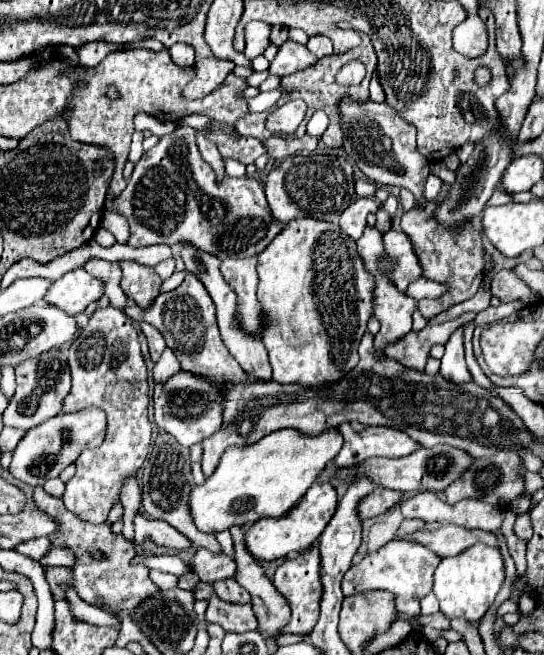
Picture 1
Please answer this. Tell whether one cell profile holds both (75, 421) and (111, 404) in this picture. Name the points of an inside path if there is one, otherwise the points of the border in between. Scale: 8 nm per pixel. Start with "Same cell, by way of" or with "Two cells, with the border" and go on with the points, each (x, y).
Two cells, with the border (62, 413), (67, 414), (97, 406), (104, 410), (107, 416), (104, 443), (96, 449), (85, 449), (75, 463)

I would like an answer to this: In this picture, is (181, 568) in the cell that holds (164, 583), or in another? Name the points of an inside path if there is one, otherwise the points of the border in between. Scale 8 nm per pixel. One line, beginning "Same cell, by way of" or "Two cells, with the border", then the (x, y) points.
Two cells, with the border (149, 570), (155, 569), (179, 577)

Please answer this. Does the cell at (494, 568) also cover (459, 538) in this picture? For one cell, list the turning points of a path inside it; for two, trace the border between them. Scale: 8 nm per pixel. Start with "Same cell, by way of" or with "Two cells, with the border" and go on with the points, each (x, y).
Two cells, with the border (441, 559), (457, 556), (460, 552), (467, 550), (470, 546), (477, 543), (497, 547)

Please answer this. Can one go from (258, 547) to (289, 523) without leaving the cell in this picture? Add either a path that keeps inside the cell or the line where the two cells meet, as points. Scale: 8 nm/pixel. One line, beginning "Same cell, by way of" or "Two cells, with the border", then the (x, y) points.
Same cell, by way of (273, 532)

